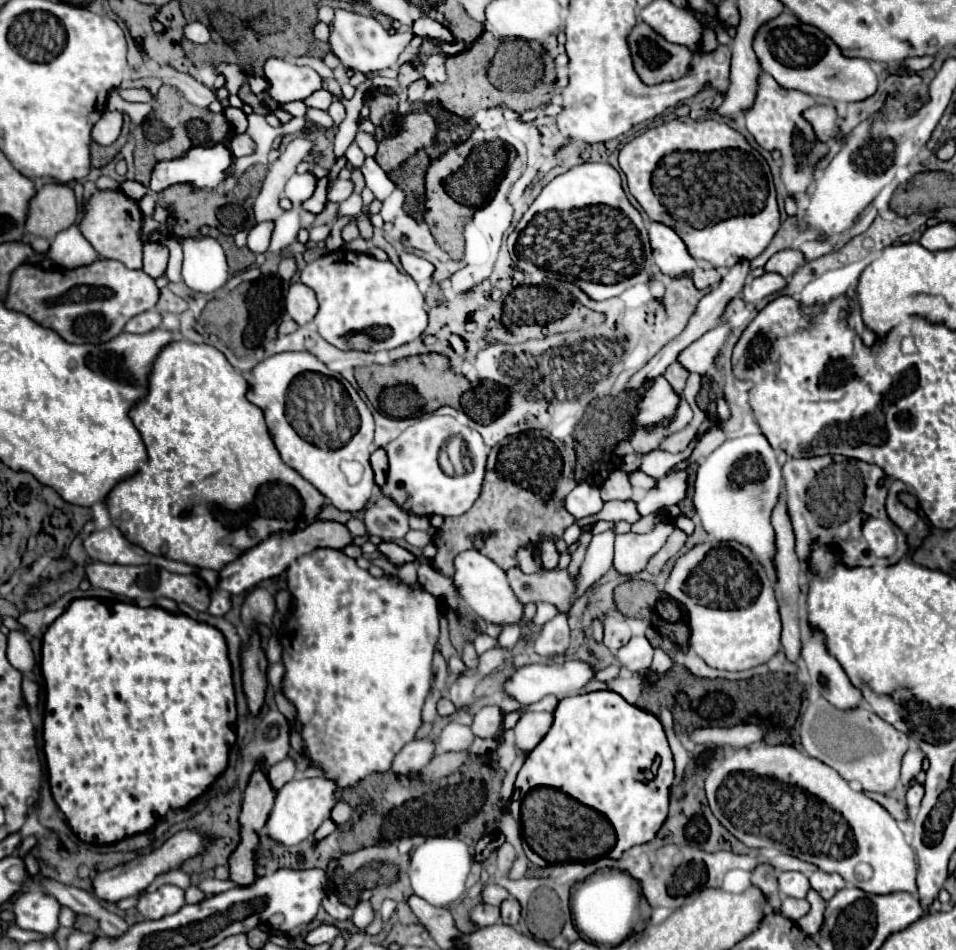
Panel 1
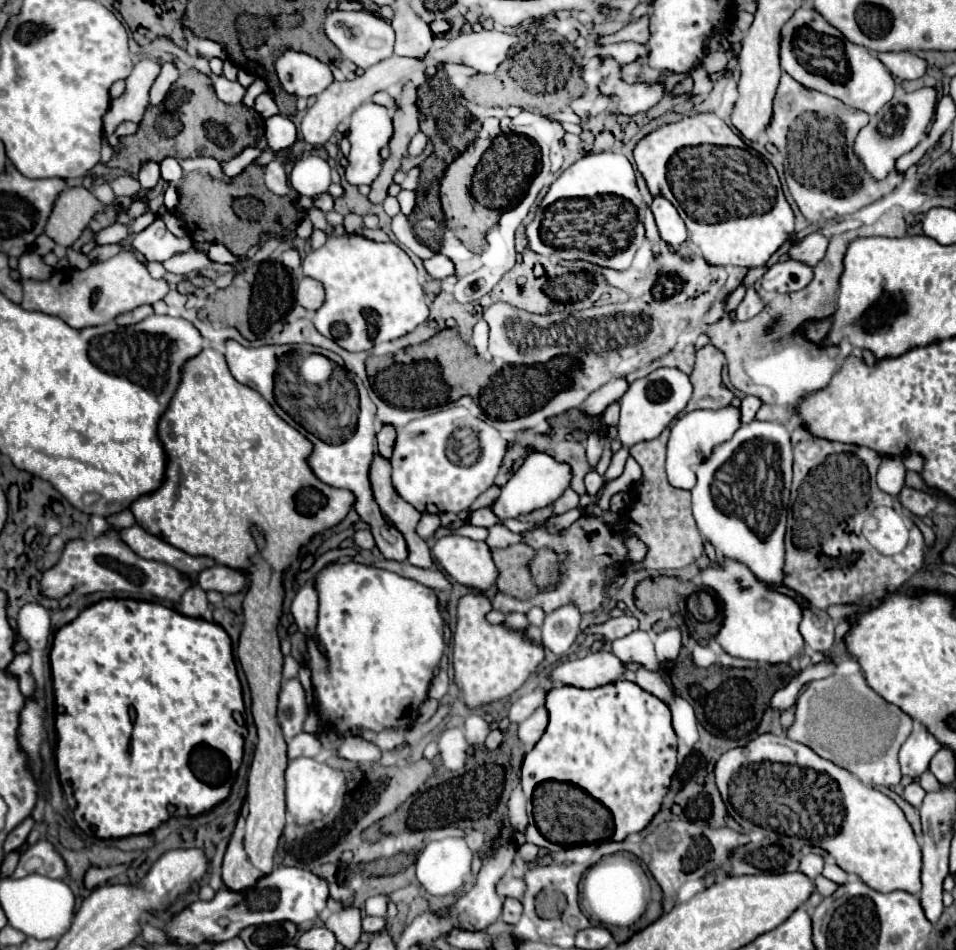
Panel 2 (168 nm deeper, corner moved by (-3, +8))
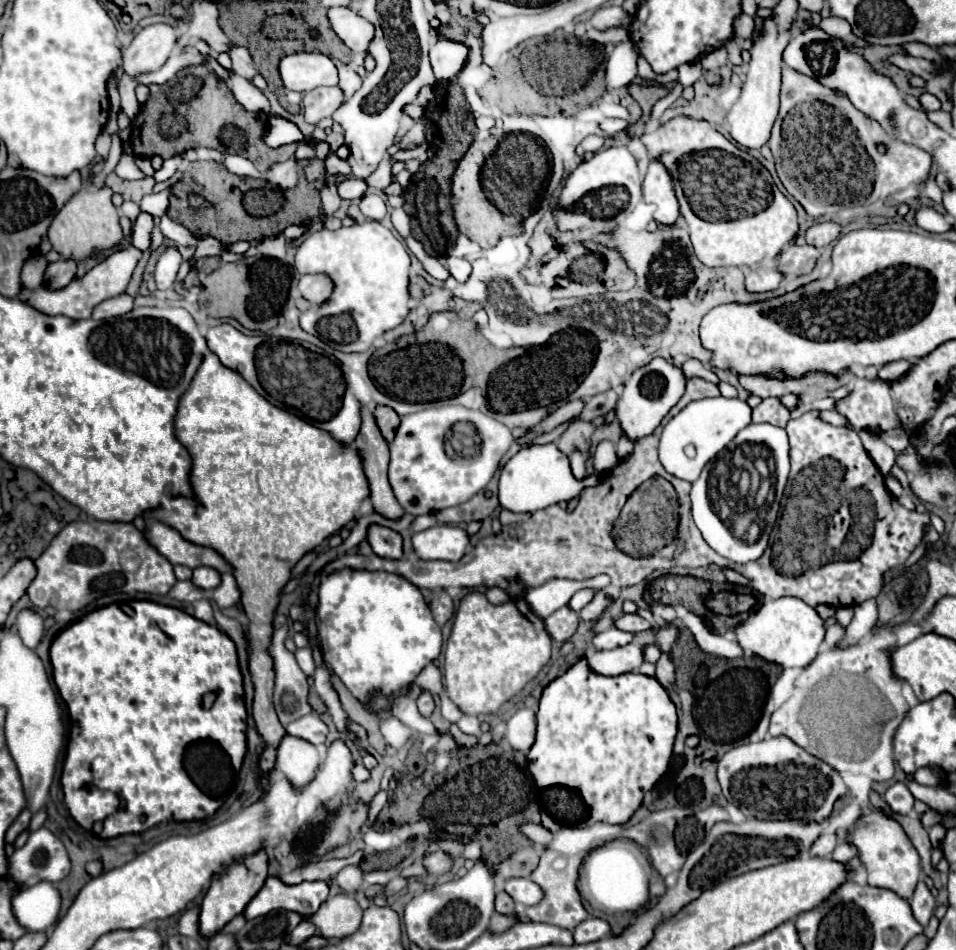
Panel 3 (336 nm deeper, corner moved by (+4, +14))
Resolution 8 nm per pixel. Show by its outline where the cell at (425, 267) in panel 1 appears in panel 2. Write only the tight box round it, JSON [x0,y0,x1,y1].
[423,253,453,279]

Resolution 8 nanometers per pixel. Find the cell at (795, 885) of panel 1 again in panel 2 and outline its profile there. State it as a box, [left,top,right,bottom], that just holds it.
[799,855,823,879]

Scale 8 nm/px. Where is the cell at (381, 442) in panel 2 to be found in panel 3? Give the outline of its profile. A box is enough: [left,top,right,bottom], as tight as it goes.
[374,405,400,441]

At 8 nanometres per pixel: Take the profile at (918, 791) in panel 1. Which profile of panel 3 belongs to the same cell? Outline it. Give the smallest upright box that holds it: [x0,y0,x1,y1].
[884,783,914,815]

